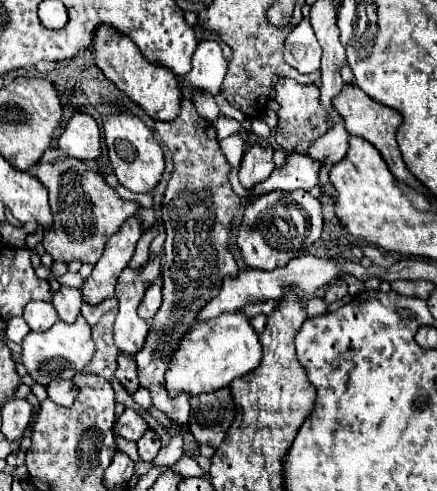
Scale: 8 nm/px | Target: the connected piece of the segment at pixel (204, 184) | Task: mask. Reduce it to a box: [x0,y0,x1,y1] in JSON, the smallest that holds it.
[135,99,241,427]

